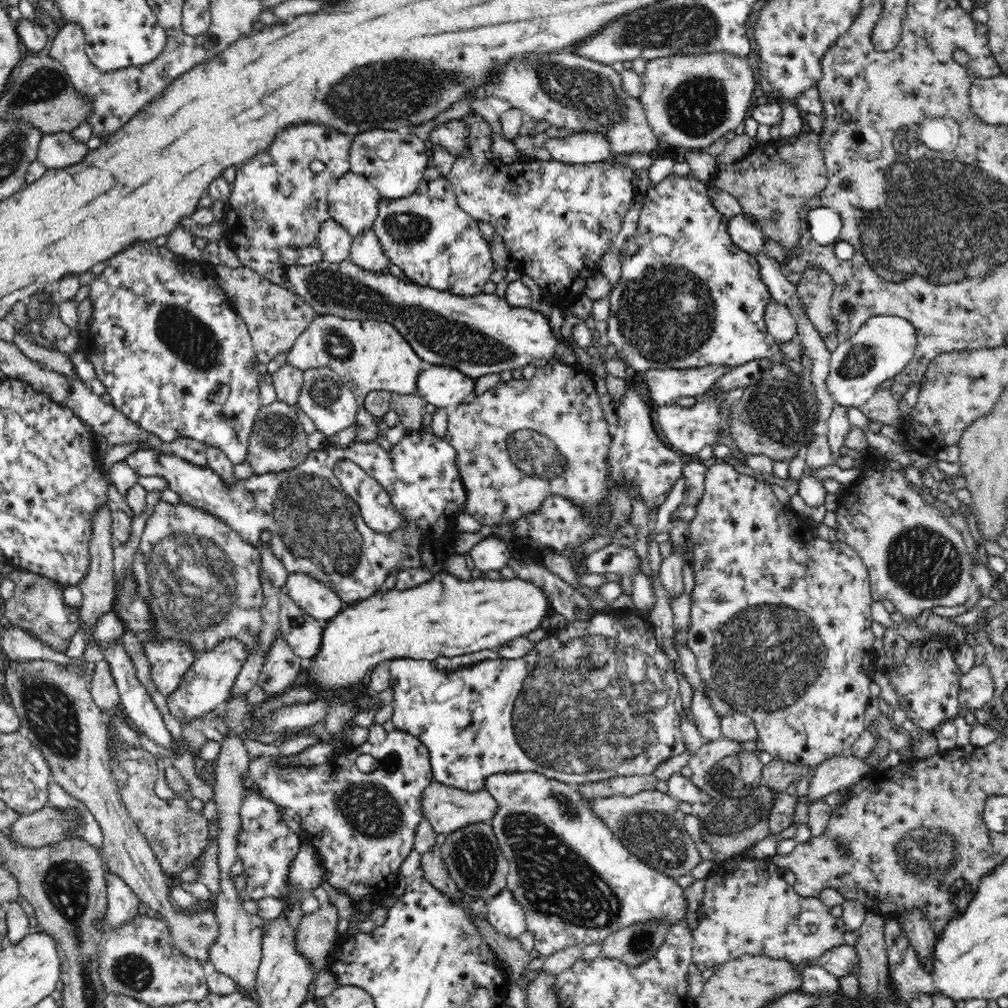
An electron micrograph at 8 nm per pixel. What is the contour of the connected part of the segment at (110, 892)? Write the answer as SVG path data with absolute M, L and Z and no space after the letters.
M108 873L106 876L106 910L102 916L94 918L92 925L100 929L100 934L108 929L117 929L134 923L138 916L140 900L136 893L120 878Z

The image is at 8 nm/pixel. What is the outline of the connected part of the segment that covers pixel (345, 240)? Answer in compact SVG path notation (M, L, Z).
M330 218L322 223L316 243L324 254L323 260L340 263L349 259L352 235L341 224Z

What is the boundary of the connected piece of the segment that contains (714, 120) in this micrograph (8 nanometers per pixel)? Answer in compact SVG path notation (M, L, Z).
M718 52L718 53L703 53L698 55L673 55L670 57L657 58L647 61L644 77L641 78L642 94L639 101L645 108L647 121L652 127L654 134L658 140L662 142L666 148L676 150L678 148L690 148L696 150L706 150L711 144L714 144L718 138L724 136L727 132L732 132L738 128L739 124L744 121L750 113L750 102L752 102L752 94L754 94L754 67L748 63L748 57L740 57L734 53Z

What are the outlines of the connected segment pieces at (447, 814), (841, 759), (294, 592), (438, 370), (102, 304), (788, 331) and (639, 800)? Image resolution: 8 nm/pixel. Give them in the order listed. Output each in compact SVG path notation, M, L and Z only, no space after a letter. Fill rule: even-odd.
M433 782L423 791L421 797L423 819L428 819L436 834L450 835L454 830L464 828L466 825L491 820L498 811L497 801L486 792L471 794L461 792L457 788L446 787L444 784Z
M842 752L814 768L809 780L808 799L810 802L824 799L832 792L855 785L872 770L865 762L852 754Z
M290 572L283 590L321 623L332 620L344 607L343 600L329 586L305 572Z
M425 365L416 381L416 394L425 404L449 410L471 397L476 380L455 368Z
M139 242L128 247L123 252L115 254L104 265L98 268L98 275L90 284L90 299L92 299L92 320L88 328L86 340L90 340L90 346L86 346L87 359L92 362L96 378L106 388L106 394L110 396L110 403L120 411L124 417L136 423L142 431L156 435L163 442L172 442L180 437L193 438L209 447L216 447L224 452L234 463L238 464L247 457L250 435L256 422L260 403L259 374L263 365L257 359L252 336L248 331L246 322L234 311L226 294L216 288L216 284L204 286L204 280L192 280L192 276L178 276L176 272L190 272L186 268L178 268L178 258L165 247L155 246L150 242Z
M773 299L766 304L765 324L767 331L778 341L794 340L797 334L797 323L790 310L785 304L778 303Z
M644 791L635 796L588 799L594 813L609 826L622 844L643 862L674 880L685 876L702 862L696 845L685 827L684 812L674 797L654 791Z

